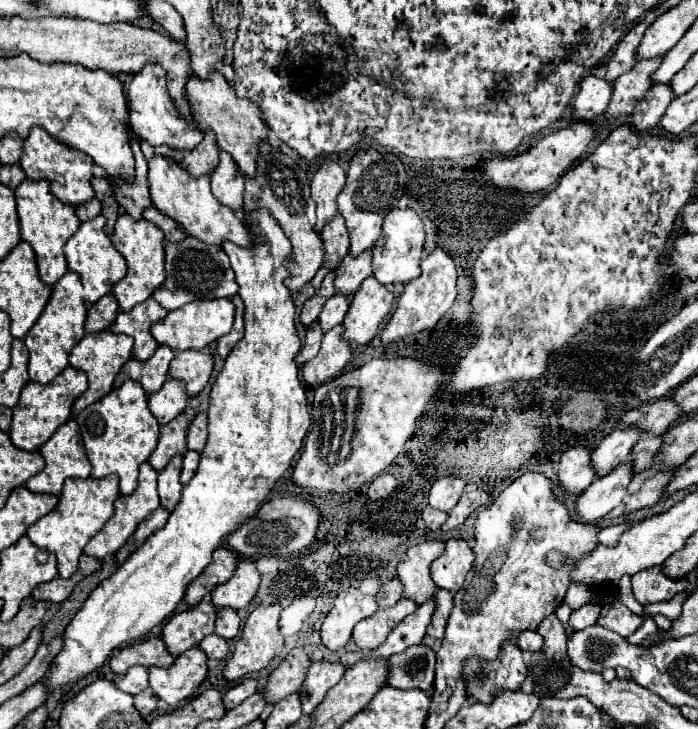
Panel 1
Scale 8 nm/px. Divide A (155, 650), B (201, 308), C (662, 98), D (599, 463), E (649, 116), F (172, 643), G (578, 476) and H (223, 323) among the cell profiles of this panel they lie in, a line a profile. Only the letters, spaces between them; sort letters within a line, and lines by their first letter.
A
B H
C E
D
F
G

